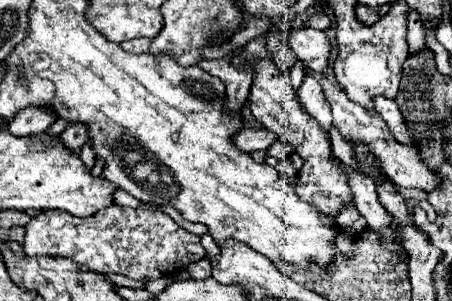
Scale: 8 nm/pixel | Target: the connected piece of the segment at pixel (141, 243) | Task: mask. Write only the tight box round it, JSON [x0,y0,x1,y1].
[24,206,204,280]

